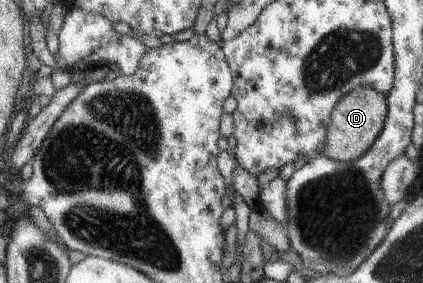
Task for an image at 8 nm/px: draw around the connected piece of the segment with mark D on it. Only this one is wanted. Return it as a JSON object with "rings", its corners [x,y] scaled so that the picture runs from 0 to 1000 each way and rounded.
{"rings":[[[868,300],[835,311],[797,357],[783,392],[759,548],[794,569],[835,565],[853,551],[891,488],[910,406],[910,332]]]}

